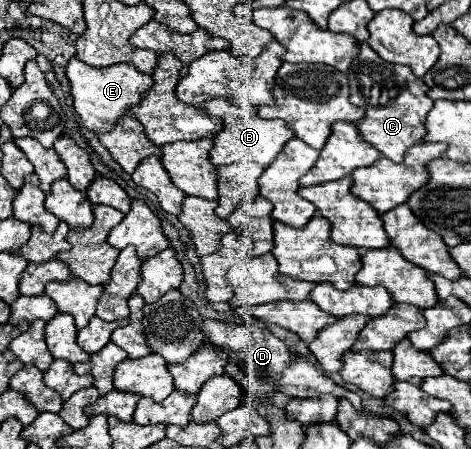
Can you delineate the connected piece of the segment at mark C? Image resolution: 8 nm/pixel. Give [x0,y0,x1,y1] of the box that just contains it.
[347,43,433,163]

